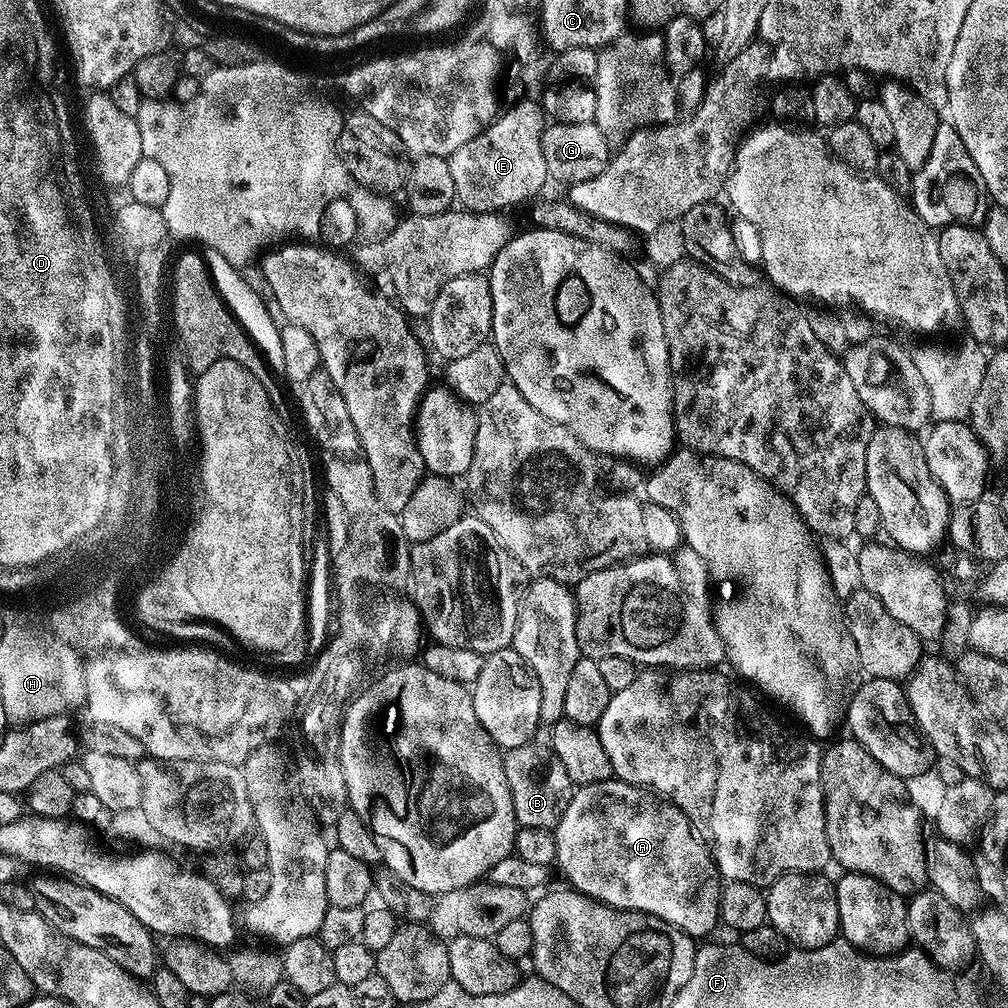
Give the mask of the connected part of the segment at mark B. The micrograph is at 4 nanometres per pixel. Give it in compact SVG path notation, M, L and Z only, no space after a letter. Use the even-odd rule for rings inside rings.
M544 742L514 746L503 753L506 786L510 786L510 802L514 802L514 818L521 828L551 828L566 814L574 786L570 774L558 762L558 754Z

